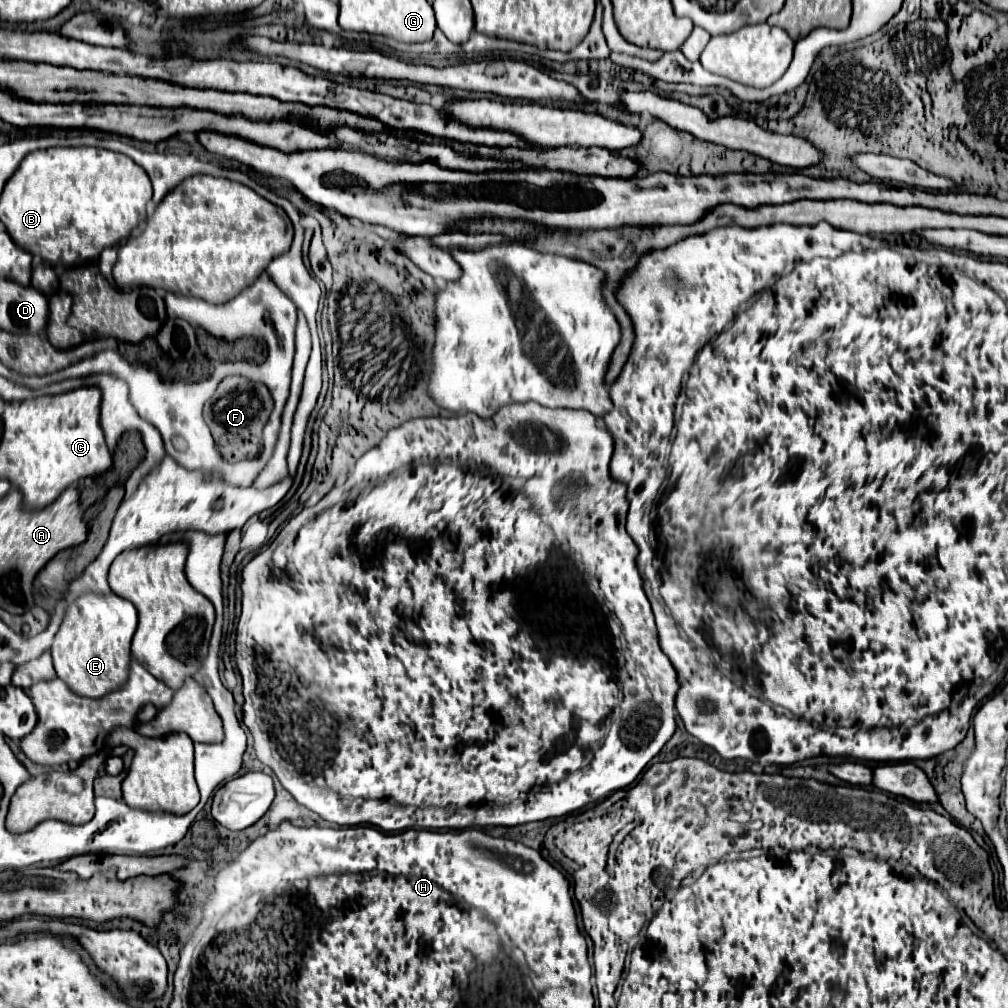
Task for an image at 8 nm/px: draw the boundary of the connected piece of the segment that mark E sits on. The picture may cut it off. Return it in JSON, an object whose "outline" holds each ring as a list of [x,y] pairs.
{"outline":[[[84,592],[74,600],[62,620],[62,626],[52,644],[52,660],[56,674],[76,694],[98,698],[118,690],[128,678],[130,642],[136,632],[138,614],[132,602],[110,594]]]}

